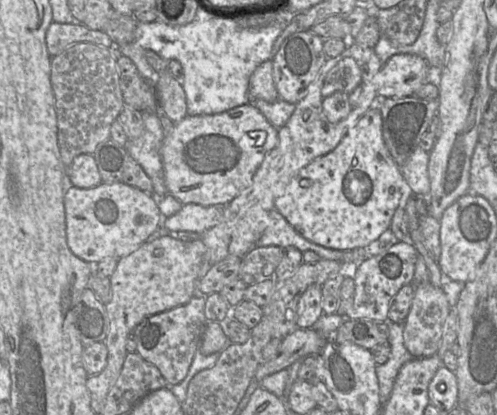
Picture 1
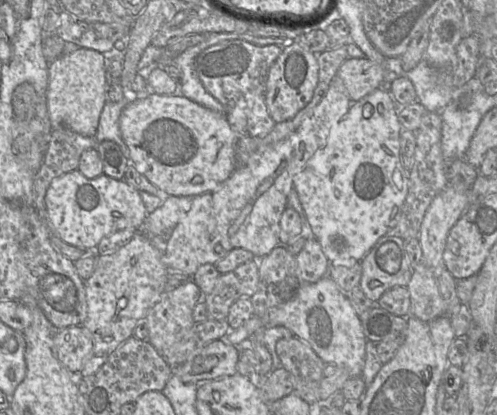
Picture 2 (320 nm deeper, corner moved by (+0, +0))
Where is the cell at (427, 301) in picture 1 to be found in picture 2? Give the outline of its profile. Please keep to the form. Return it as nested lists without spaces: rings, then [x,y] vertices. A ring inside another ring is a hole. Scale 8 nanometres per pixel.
[[[423,263],[412,270],[407,289],[410,294],[410,316],[422,321],[431,321],[446,315],[446,307],[433,271]]]

